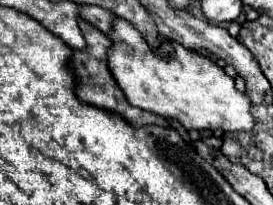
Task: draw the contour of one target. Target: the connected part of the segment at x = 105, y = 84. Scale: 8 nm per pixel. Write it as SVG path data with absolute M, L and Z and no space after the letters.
M82 18L78 20L80 22L80 28L84 32L84 38L88 42L88 50L74 50L74 56L72 56L72 64L74 64L74 72L78 76L78 88L76 88L76 94L82 102L86 104L92 104L92 106L98 106L98 108L104 108L104 110L110 110L110 112L118 112L128 124L132 126L144 126L144 124L158 124L158 126L170 126L166 118L162 116L156 116L152 112L142 112L140 108L134 108L128 104L128 100L124 98L122 90L118 88L114 76L110 74L110 68L108 68L108 48L112 46L112 40L104 34L100 34L100 30L96 30L92 24L84 22Z

